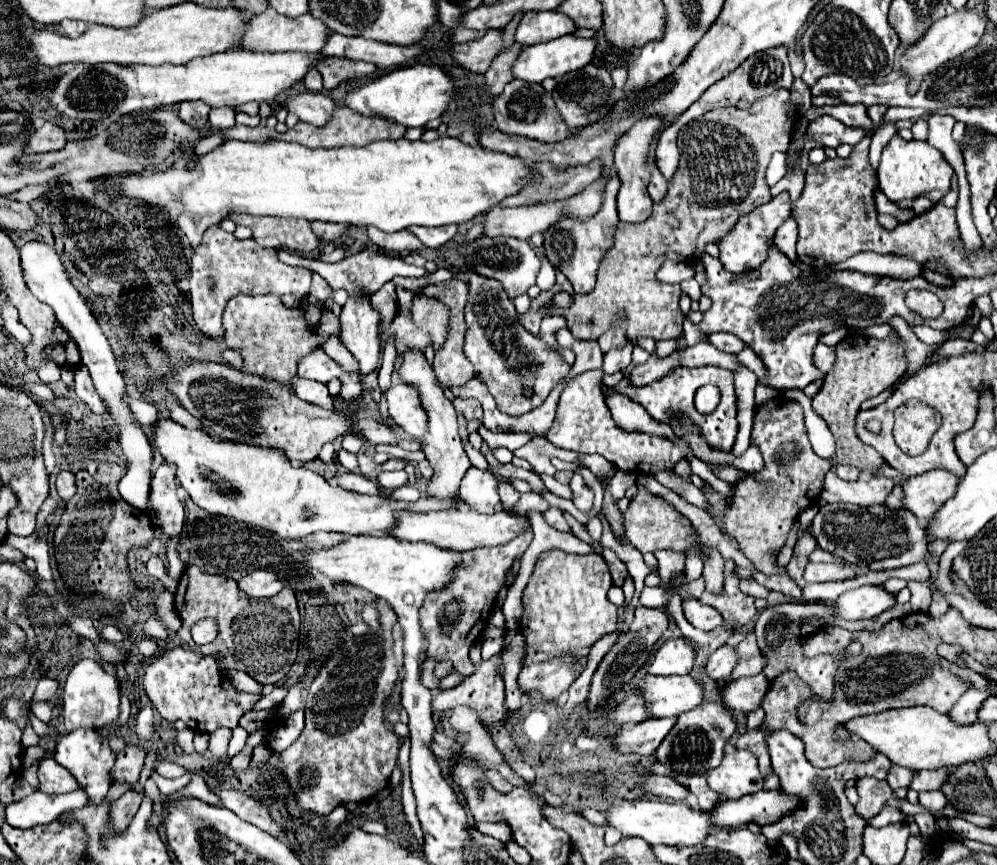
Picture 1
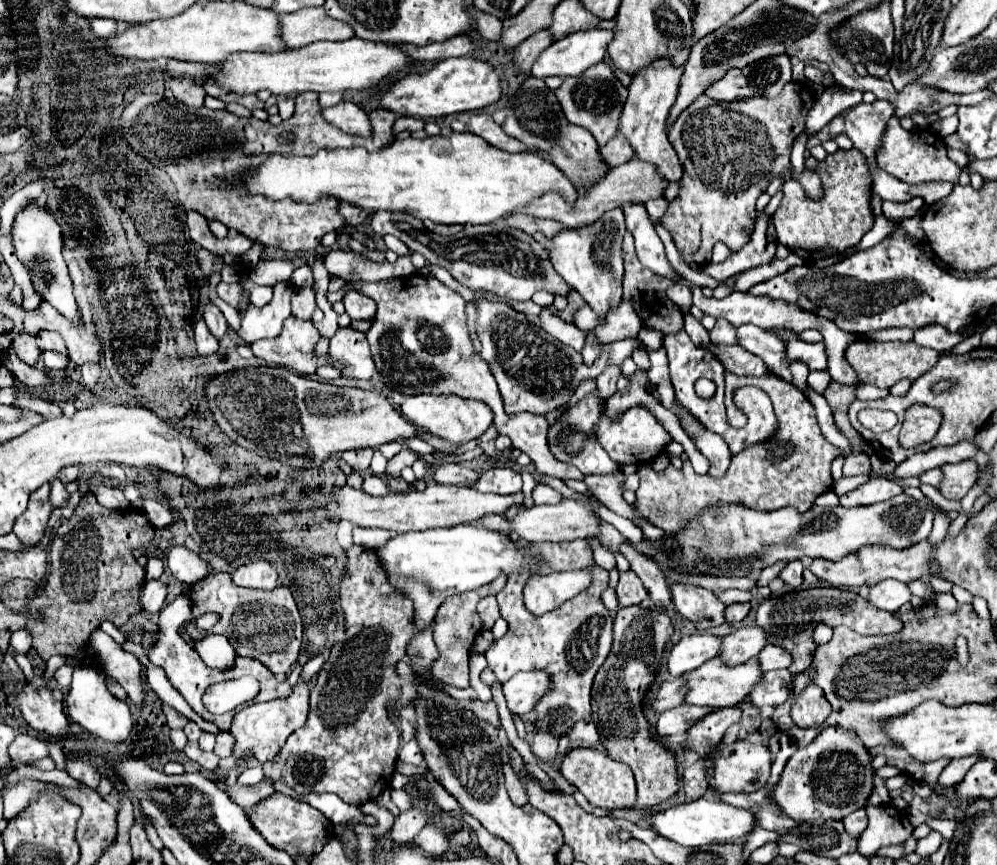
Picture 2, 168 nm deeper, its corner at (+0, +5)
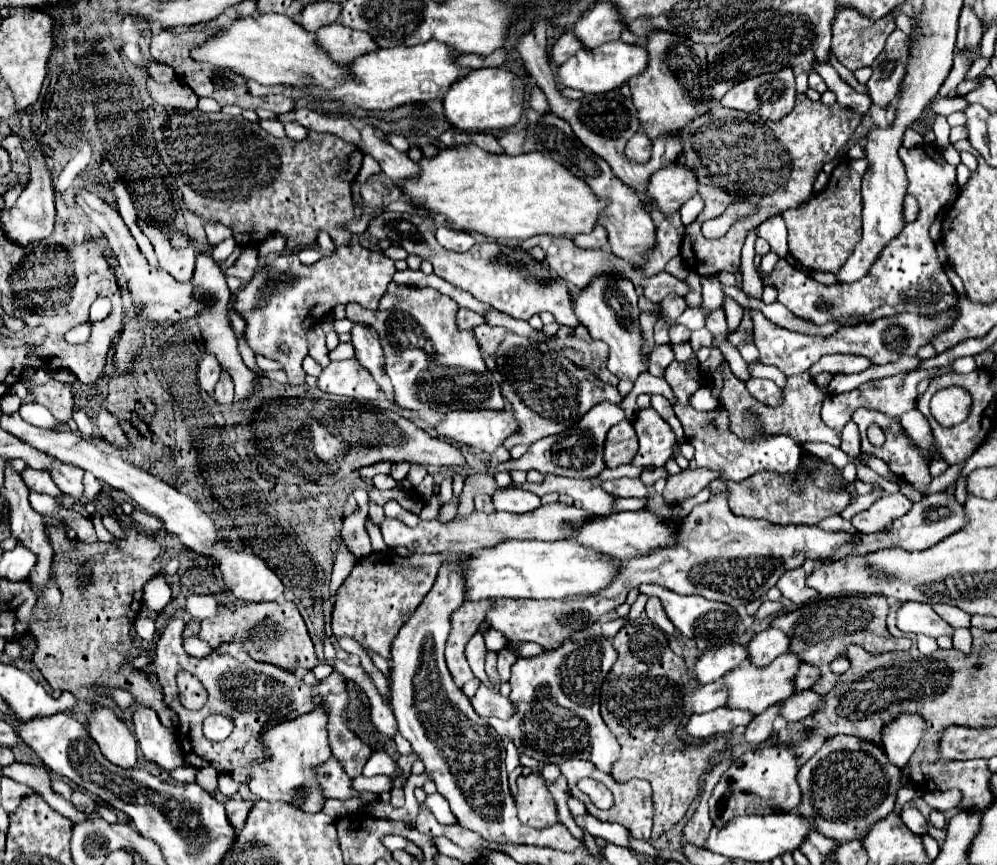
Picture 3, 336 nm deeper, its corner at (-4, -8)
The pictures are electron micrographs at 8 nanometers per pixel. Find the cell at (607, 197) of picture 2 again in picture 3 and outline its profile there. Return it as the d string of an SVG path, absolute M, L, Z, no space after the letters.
M672 164L654 172L648 184L648 196L654 198L654 204L660 214L670 216L680 206L698 194L698 176L696 170L686 164Z

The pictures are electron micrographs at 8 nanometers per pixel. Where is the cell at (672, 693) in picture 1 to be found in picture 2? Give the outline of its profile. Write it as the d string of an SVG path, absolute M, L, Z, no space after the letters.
M714 657L706 661L702 667L686 673L686 695L684 703L688 705L704 705L704 707L730 707L738 705L740 701L746 699L750 689L756 685L756 681L762 677L762 671L758 667L756 659L750 659L748 663L728 667L722 663L720 657Z

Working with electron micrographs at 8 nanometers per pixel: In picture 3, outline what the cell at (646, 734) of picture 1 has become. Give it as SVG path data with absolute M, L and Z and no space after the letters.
M716 708L706 714L694 714L686 726L686 732L694 738L706 740L722 734L730 734L736 726L746 726L754 718L752 712L742 712L736 708Z

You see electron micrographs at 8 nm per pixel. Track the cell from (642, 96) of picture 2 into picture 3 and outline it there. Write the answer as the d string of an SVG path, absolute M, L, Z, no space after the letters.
M700 196L690 198L686 204L682 204L682 222L692 224L696 216L702 212L702 208L704 208L704 200Z

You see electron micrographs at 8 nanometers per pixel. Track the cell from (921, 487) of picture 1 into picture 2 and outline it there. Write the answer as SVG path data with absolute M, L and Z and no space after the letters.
M974 459L956 463L956 465L942 465L940 469L944 477L936 489L938 493L942 493L946 499L952 499L952 501L960 501L978 479L978 465Z

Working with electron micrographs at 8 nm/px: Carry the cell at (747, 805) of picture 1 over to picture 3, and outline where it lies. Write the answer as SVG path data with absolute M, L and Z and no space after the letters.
M840 734L828 738L826 744L800 766L798 784L802 788L798 814L814 818L820 834L838 842L850 842L864 838L870 826L894 810L896 792L902 788L902 772L896 764L890 764L878 744Z

